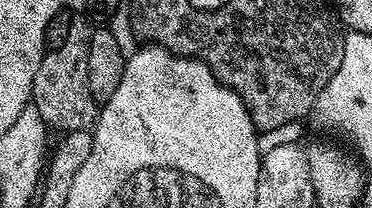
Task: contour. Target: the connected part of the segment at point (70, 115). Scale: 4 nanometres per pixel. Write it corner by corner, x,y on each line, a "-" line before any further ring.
83,18
70,19
65,44
47,50
37,68
37,76
33,76
31,102
52,131
91,130
97,121
97,104
93,92
89,92
89,40
93,26

